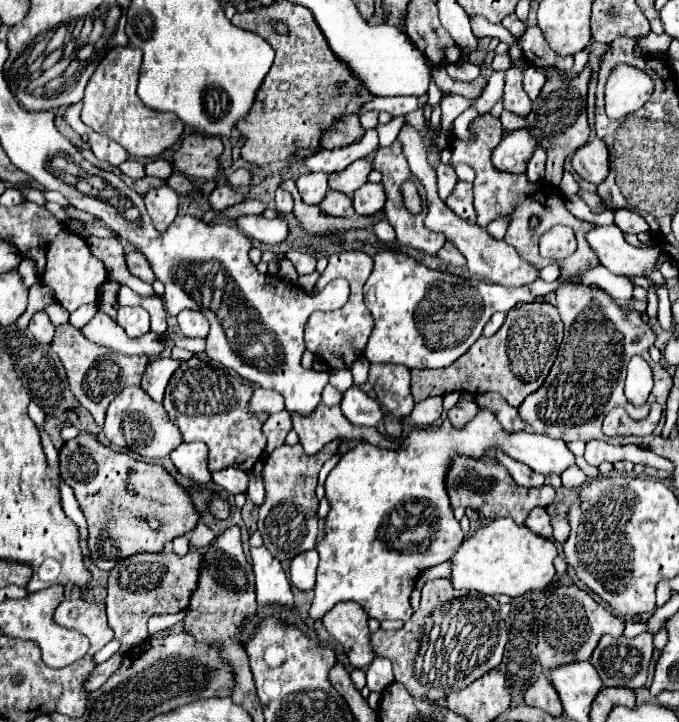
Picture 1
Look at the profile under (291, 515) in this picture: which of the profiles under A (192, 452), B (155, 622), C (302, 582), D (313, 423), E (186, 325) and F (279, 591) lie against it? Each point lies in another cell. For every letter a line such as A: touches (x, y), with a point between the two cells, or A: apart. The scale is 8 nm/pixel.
A: apart
B: apart
C: touches (303, 552)
D: touches (318, 451)
E: apart
F: touches (271, 553)

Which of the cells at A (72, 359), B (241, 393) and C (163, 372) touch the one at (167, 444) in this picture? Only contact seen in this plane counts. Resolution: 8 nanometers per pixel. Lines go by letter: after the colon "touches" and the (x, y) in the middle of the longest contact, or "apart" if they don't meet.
A: touches (115, 396)
B: touches (172, 421)
C: touches (149, 395)

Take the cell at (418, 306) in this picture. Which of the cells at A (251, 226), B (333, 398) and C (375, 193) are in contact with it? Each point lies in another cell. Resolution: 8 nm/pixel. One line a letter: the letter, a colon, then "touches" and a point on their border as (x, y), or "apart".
A: apart
B: apart
C: apart

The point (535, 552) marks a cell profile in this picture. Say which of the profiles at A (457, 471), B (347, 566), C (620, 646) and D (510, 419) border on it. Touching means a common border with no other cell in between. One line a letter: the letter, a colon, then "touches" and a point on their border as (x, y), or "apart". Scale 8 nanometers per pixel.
A: touches (507, 517)
B: touches (457, 548)
C: apart
D: apart

